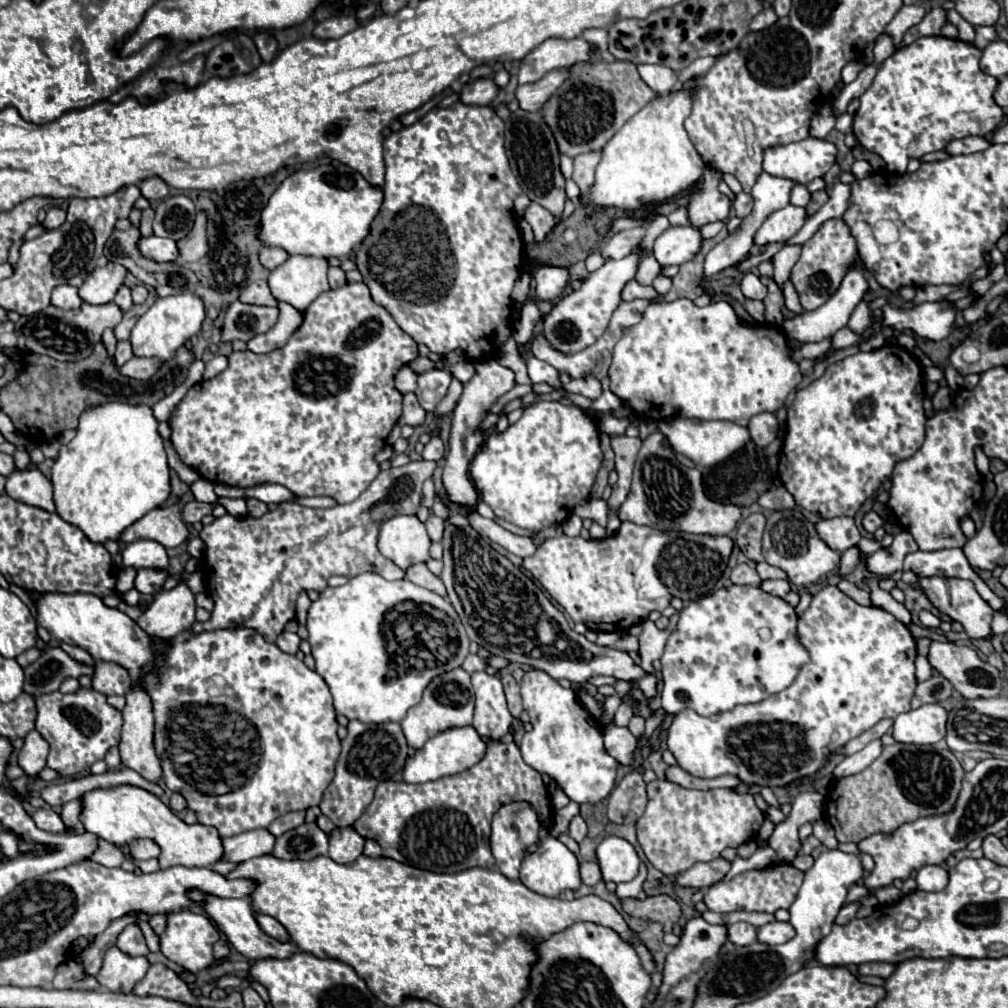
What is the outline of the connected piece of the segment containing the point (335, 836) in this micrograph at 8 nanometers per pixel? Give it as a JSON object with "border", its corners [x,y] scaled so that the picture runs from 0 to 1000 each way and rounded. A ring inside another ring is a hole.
{"border":[[[332,821],[326,827],[326,851],[336,857],[346,857],[360,847],[362,833],[350,821]]]}

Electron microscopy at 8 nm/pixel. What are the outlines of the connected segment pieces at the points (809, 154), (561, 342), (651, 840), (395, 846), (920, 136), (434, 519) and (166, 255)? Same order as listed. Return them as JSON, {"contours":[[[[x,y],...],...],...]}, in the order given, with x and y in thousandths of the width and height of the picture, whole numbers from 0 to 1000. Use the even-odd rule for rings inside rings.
{"contours":[[[[801,135],[799,139],[765,145],[757,149],[757,169],[765,175],[801,183],[816,175],[828,163],[830,147],[826,141]]],[[[630,246],[624,254],[616,258],[602,258],[592,270],[580,276],[578,284],[572,290],[564,290],[563,294],[559,294],[537,321],[539,323],[537,327],[541,335],[547,339],[547,343],[563,351],[568,351],[572,347],[578,347],[580,343],[586,343],[600,329],[600,323],[604,321],[608,308],[616,300],[616,288],[620,280],[630,276],[636,256],[638,256],[638,248]]],[[[648,774],[642,778],[642,802],[632,813],[632,831],[642,853],[668,871],[676,863],[684,863],[689,855],[713,851],[715,843],[731,841],[753,825],[759,808],[751,802],[745,788],[733,788],[727,782],[682,784],[664,774]]],[[[485,736],[481,752],[455,766],[430,776],[378,776],[372,784],[372,794],[362,808],[350,817],[360,829],[376,835],[380,849],[394,855],[426,863],[426,865],[457,865],[463,861],[491,861],[485,829],[487,813],[493,804],[507,796],[525,798],[535,812],[535,829],[545,827],[547,790],[541,784],[537,768],[519,756],[511,736]]],[[[916,36],[904,46],[890,50],[882,56],[870,75],[864,81],[864,87],[854,93],[852,107],[846,115],[846,133],[850,141],[862,151],[872,153],[878,159],[882,171],[896,173],[904,157],[914,157],[920,151],[938,149],[938,145],[947,137],[957,135],[977,135],[987,129],[995,117],[993,105],[987,103],[985,91],[989,89],[989,77],[973,71],[971,67],[973,50],[955,40],[945,40],[938,36]]],[[[428,508],[428,510],[424,512],[424,516],[422,516],[422,522],[424,522],[424,528],[426,528],[428,536],[436,538],[436,536],[438,536],[438,530],[439,530],[439,524],[441,524],[439,514],[436,514],[436,512],[432,512],[432,510]]],[[[148,234],[148,236],[140,236],[138,244],[140,244],[140,252],[144,252],[146,256],[156,256],[156,260],[168,260],[178,254],[176,240],[170,236]]]]}

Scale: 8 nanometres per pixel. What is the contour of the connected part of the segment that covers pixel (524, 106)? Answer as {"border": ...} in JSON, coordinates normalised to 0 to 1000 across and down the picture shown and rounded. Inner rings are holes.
{"border":[[[564,67],[549,69],[541,77],[537,77],[537,81],[515,85],[511,89],[511,97],[517,105],[517,109],[535,111],[539,107],[539,103],[543,101],[543,97],[549,93],[549,89],[553,89],[553,85],[557,85],[557,81],[561,79],[561,73],[564,73]]]}

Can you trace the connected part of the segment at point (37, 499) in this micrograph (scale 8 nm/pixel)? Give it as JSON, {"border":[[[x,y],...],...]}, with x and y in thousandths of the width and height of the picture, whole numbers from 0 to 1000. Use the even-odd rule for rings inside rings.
{"border":[[[37,464],[15,466],[13,470],[9,470],[5,488],[17,498],[23,498],[47,508],[55,508],[53,482]]]}

